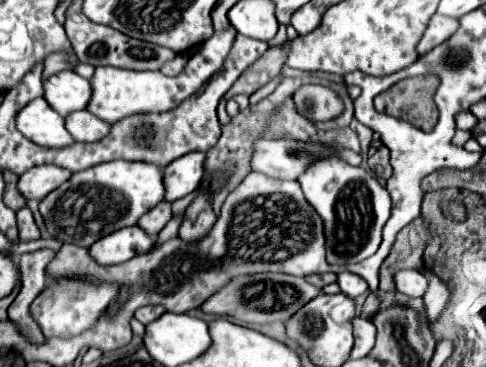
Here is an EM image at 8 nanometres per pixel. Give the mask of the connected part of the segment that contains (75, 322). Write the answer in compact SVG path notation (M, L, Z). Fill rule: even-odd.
M60 280L60 282L52 282L30 306L30 314L36 320L36 324L40 326L40 330L44 332L46 338L50 336L76 336L78 332L84 332L86 328L90 328L98 316L106 310L106 306L116 298L118 294L118 286L116 284L100 284L100 286L92 286L92 284L84 284L84 282L76 282L76 280Z

